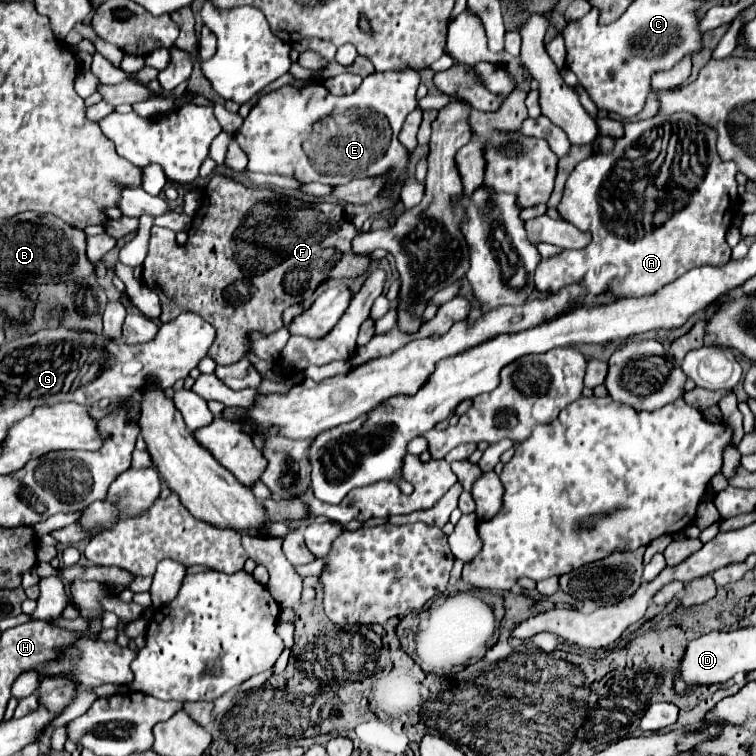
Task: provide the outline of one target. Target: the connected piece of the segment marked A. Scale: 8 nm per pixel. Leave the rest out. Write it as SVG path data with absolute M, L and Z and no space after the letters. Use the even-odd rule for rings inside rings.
M677 112L677 114L671 114L671 116L661 116L661 114L657 114L657 116L649 118L649 120L627 122L627 124L625 124L625 134L623 134L623 138L617 140L613 152L593 154L591 158L587 158L587 160L583 160L583 162L579 162L579 164L575 166L575 170L573 170L571 176L567 178L565 192L563 192L563 200L561 200L561 204L557 206L557 210L561 212L561 216L563 216L567 222L575 224L581 232L589 232L589 234L593 236L593 240L591 240L589 246L585 246L585 248L581 248L581 250L563 250L561 254L543 260L543 264L541 264L541 266L537 268L537 272L535 272L535 288L537 288L539 292L543 292L543 294L553 292L553 290L561 290L561 286L569 286L569 282L581 282L581 278L585 278L585 274L587 274L589 270L599 270L599 268L605 266L605 264L615 266L618 270L618 275L612 279L608 292L597 296L592 294L581 296L576 302L568 305L561 316L565 316L567 313L573 312L581 307L593 308L613 303L622 298L643 298L645 294L653 294L653 290L661 290L661 286L667 286L669 282L677 280L681 274L689 272L693 266L721 266L721 262L729 262L729 258L731 258L731 248L729 248L729 244L725 242L725 234L727 234L727 230L729 230L729 226L731 226L735 214L739 212L739 194L737 194L737 180L735 180L735 176L737 176L737 166L735 166L735 162L725 162L725 160L721 160L721 156L717 154L715 142L717 142L717 132L711 130L709 126L705 126L703 122L699 122L697 118L693 118L693 114L687 114L687 112ZM665 156L669 156L671 182L675 182L675 184L669 184L669 188L673 190L673 194L667 196L665 206L659 206L659 196L657 196L657 200L637 200L637 184L635 184L635 178L637 178L635 174L637 174L637 170L635 170L631 164L641 164L641 162L643 162L643 164L645 164L645 162L665 162Z

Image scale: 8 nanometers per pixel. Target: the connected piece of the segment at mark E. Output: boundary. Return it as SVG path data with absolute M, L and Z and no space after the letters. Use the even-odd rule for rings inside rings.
M405 68L395 72L373 72L347 96L333 96L321 84L305 88L285 84L257 100L235 134L235 140L247 154L247 168L251 172L283 174L301 184L323 182L329 186L339 186L357 178L385 176L379 198L391 200L393 186L405 176L411 160L411 152L399 142L399 132L407 114L417 108L415 94L419 82L419 72ZM305 152L309 158L305 158Z

